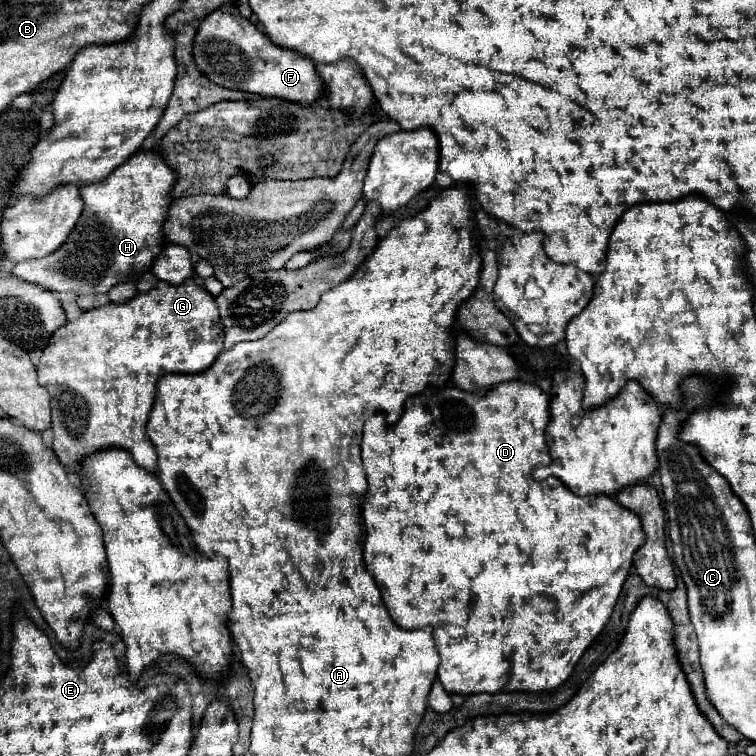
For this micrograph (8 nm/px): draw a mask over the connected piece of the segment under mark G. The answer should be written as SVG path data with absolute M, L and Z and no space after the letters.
M193 280L181 284L181 286L169 286L167 282L161 282L155 290L151 292L145 292L145 294L137 294L135 298L131 298L127 304L109 304L109 306L101 306L97 310L91 310L91 312L83 312L75 322L67 322L65 326L61 326L53 336L51 336L51 342L49 346L43 350L41 354L41 362L37 364L37 374L39 374L39 384L45 386L51 394L51 410L53 410L53 450L59 458L59 462L67 468L69 474L77 474L79 470L79 464L83 462L83 458L99 452L99 450L107 450L107 448L121 448L121 450L127 450L133 454L133 460L137 466L145 468L147 472L151 474L157 474L157 454L155 454L155 448L149 440L149 436L145 434L145 426L147 426L147 418L149 418L149 412L151 412L151 406L155 402L155 386L157 386L157 380L163 376L163 374L197 374L197 372L203 372L207 370L213 360L219 356L219 352L223 350L223 326L221 326L221 320L219 320L219 312L217 312L217 304L215 304L215 298L205 290L201 288L199 284L195 284Z

